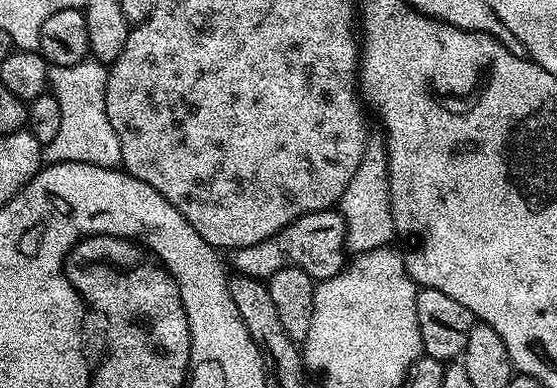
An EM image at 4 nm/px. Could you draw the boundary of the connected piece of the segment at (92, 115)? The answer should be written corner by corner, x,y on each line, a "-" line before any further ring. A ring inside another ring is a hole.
93,59
72,67
56,65
51,68
48,89
60,105
60,131
56,131
56,139
43,148
43,162
51,165
58,165
62,161
88,163
105,169
121,166
120,139
116,139
116,131
112,131
106,106
107,72
107,66

